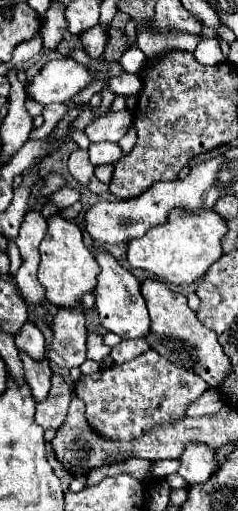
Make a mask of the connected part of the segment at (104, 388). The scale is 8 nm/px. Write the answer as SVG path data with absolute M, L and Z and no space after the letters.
M149 348L145 354L129 362L115 364L93 376L81 376L75 396L85 402L85 416L93 430L113 440L133 440L155 424L185 418L185 406L197 400L205 390L207 386L197 374L171 364Z

